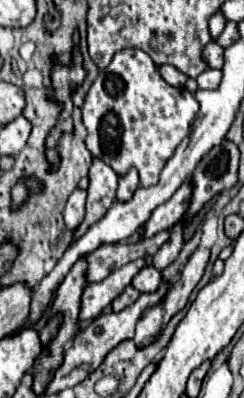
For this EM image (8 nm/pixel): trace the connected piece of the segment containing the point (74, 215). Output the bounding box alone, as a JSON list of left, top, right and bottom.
[64,189,86,231]

